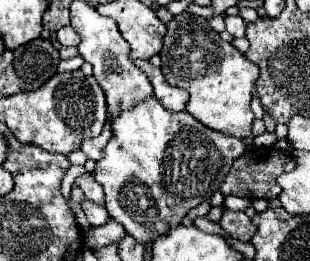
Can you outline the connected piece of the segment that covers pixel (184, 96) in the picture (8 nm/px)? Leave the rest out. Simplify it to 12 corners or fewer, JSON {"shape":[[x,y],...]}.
{"shape":[[147,60],[135,64],[147,74],[157,100],[171,112],[183,112],[187,90],[165,82]]}

